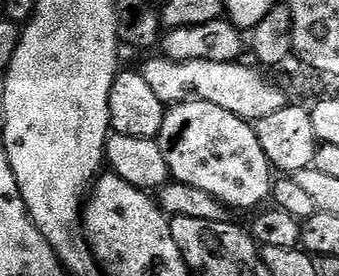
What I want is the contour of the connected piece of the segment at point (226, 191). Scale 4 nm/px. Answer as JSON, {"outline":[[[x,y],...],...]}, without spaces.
{"outline":[[[195,99],[166,107],[161,132],[155,139],[163,150],[170,177],[176,183],[207,190],[207,194],[231,210],[257,210],[264,200],[270,199],[275,169],[267,154],[263,154],[263,146],[259,146],[256,127],[231,114],[231,110],[215,106],[215,102]]]}

